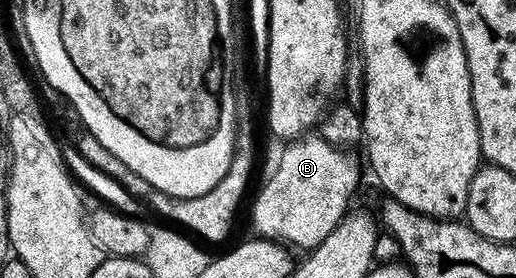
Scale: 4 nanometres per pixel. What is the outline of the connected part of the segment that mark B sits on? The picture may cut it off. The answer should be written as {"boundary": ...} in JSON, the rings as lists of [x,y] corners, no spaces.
{"boundary":[[[302,136],[286,146],[273,175],[253,202],[254,231],[260,237],[309,252],[331,236],[350,209],[349,201],[361,182],[361,166],[348,149],[327,144],[320,136]]]}

